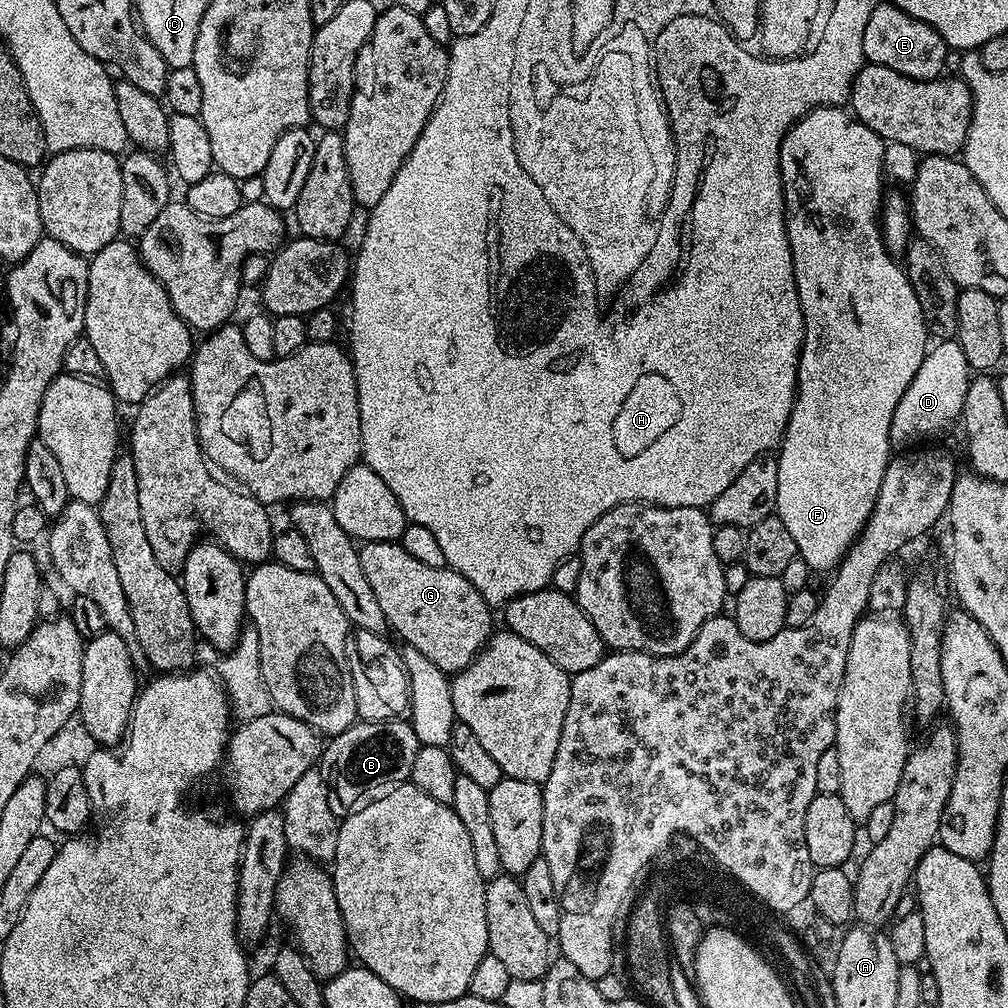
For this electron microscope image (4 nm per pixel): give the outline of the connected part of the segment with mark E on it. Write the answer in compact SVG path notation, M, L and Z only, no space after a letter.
M891 2L877 3L874 14L870 14L866 34L862 34L862 50L867 63L898 70L898 74L906 74L906 78L915 80L937 79L945 71L944 63L950 55L948 43L938 34L938 30L898 10L898 6Z

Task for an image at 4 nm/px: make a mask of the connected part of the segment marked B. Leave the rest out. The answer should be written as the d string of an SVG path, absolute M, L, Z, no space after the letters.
M404 718L382 722L360 720L331 737L322 752L330 810L338 818L349 816L370 806L370 802L378 802L378 798L386 798L399 784L409 783L420 745L418 734L414 734L411 723Z

